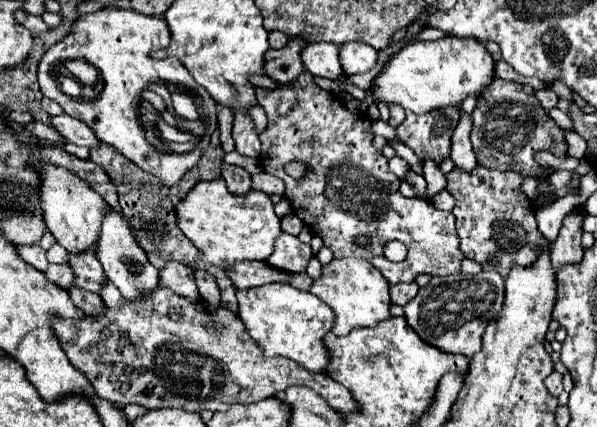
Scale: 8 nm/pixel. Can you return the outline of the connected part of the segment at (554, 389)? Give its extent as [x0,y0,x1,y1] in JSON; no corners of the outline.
[545,371,563,397]

